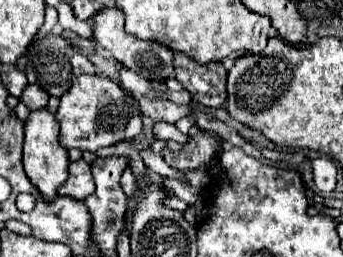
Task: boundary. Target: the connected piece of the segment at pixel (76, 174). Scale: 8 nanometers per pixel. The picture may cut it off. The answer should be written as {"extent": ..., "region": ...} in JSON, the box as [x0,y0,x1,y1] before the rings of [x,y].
{"extent":[59,159,95,201],"region":[[[83,159],[79,161],[71,161],[69,163],[69,177],[67,181],[59,187],[59,195],[69,195],[73,199],[83,201],[85,197],[89,197],[95,191],[95,183],[91,177],[91,169],[89,163],[85,163]]]}

